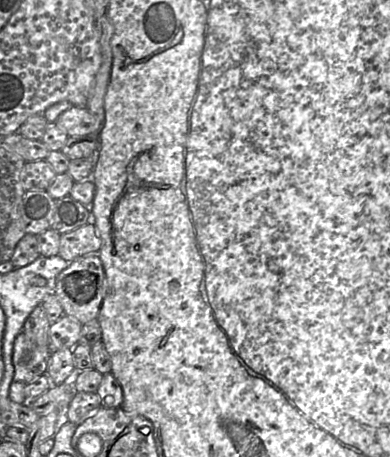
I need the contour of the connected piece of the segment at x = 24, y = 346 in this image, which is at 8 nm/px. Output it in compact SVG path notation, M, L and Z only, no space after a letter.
M24 332L20 333L13 347L13 381L29 385L47 375L51 357L52 350L48 346L39 346L30 341Z

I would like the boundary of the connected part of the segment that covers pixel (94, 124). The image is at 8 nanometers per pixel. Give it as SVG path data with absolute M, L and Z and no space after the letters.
M71 107L56 120L68 137L95 137L100 131L99 120L86 107Z

